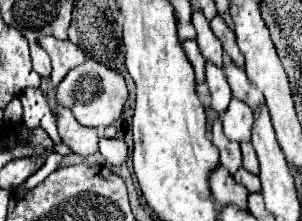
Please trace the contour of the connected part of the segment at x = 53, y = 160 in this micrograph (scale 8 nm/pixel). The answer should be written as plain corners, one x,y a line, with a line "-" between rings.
51,154
48,156
45,165
43,165
35,174
27,178
17,188
18,191
34,188
36,185
41,183
50,173
59,168
62,156
59,154

